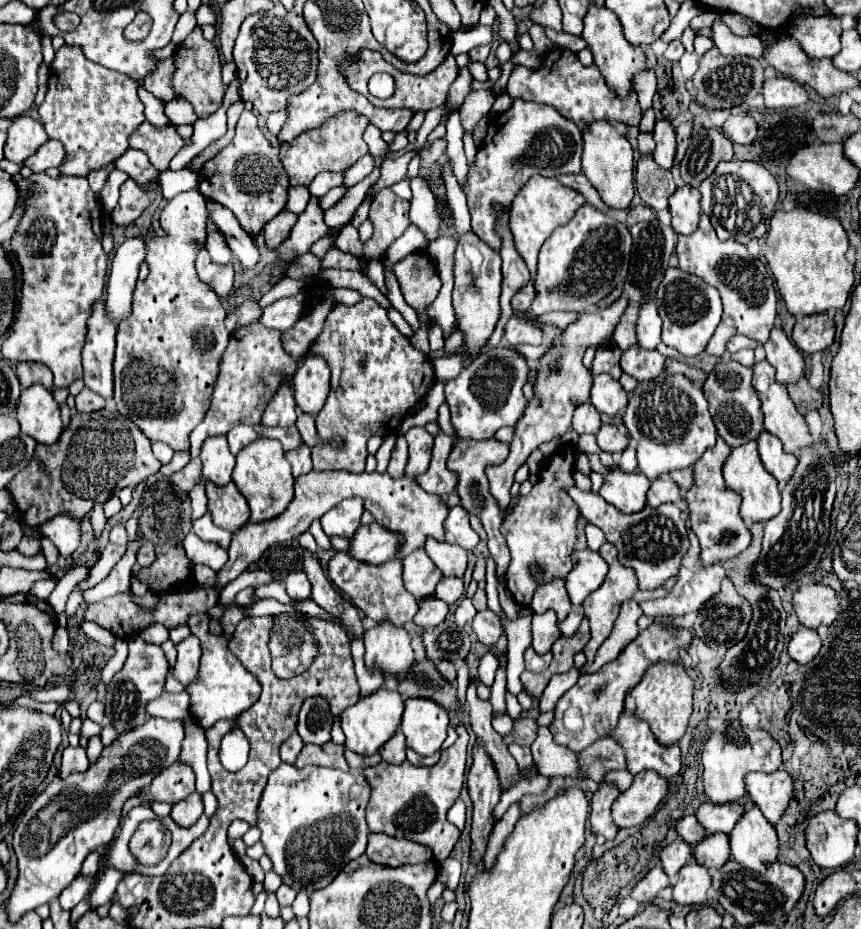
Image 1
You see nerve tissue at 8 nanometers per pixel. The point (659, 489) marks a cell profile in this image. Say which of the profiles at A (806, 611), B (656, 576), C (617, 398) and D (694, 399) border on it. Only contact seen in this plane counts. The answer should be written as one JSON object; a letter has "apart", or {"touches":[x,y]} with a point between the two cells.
{"A":"apart","B":{"touches":[661,504]},"C":"apart","D":{"touches":[660,477]}}

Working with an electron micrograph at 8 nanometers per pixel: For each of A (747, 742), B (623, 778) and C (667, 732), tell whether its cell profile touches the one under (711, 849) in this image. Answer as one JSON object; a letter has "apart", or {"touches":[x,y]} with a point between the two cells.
{"A":"apart","B":"apart","C":"apart"}

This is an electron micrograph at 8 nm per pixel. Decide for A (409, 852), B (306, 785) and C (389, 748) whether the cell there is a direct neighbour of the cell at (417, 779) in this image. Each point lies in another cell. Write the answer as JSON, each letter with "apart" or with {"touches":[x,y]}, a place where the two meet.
{"A":{"touches":[408,839]},"B":{"touches":[368,801]},"C":{"touches":[394,763]}}

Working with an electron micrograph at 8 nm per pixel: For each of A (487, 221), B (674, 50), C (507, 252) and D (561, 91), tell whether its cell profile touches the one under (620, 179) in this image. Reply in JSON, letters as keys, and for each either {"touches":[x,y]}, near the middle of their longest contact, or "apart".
{"A":{"touches":[582,151]},"B":"apart","C":"apart","D":{"touches":[595,122]}}

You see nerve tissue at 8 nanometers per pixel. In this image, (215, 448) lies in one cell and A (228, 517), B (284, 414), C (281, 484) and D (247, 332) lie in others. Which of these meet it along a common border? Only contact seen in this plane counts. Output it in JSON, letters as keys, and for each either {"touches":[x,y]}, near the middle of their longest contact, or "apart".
{"A":{"touches":[217,483]},"B":"apart","C":{"touches":[233,467]},"D":{"touches":[206,439]}}

